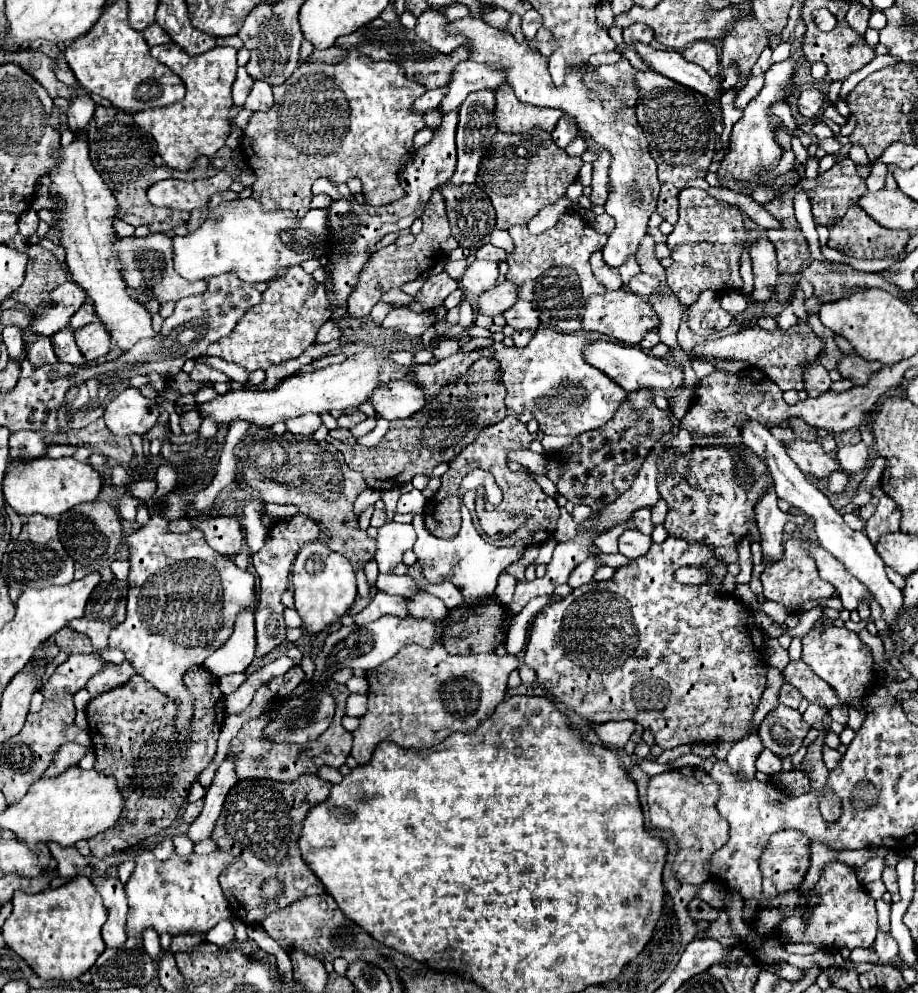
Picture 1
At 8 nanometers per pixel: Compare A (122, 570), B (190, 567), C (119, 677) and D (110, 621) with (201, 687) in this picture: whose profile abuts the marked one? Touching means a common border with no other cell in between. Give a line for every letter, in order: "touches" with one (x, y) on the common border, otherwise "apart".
A: apart
B: touches (176, 704)
C: touches (114, 687)
D: apart

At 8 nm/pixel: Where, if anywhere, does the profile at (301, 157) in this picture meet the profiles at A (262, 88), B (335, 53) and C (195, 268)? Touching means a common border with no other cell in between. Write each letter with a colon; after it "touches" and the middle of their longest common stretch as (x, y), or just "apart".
A: touches (273, 102)
B: touches (328, 63)
C: touches (279, 209)

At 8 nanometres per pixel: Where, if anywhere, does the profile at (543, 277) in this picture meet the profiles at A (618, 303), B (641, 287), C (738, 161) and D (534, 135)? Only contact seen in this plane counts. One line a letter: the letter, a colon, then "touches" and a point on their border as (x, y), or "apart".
A: touches (586, 304)
B: apart
C: apart
D: touches (517, 224)

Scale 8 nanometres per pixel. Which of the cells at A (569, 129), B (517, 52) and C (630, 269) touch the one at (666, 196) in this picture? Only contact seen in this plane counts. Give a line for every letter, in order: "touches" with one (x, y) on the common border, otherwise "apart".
A: apart
B: touches (650, 156)
C: apart

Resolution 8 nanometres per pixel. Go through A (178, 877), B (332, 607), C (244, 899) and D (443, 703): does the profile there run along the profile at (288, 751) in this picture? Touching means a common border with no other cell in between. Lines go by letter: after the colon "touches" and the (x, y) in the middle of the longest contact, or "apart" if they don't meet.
A: apart
B: apart
C: touches (277, 780)
D: touches (351, 743)

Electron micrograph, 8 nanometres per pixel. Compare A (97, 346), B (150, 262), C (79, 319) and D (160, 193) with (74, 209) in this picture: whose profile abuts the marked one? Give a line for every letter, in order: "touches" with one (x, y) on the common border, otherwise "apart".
A: touches (108, 333)
B: touches (118, 262)
C: touches (93, 310)
D: apart

